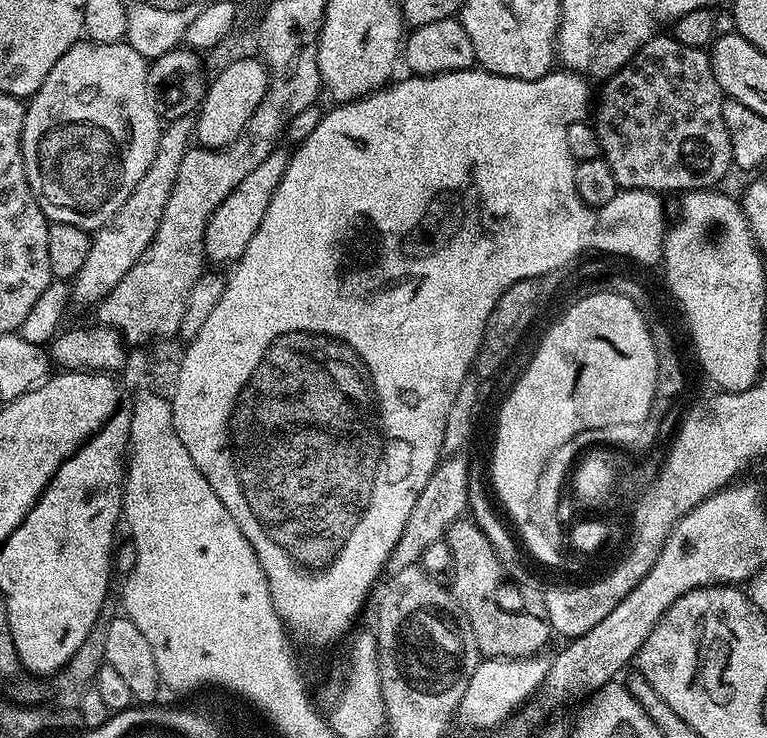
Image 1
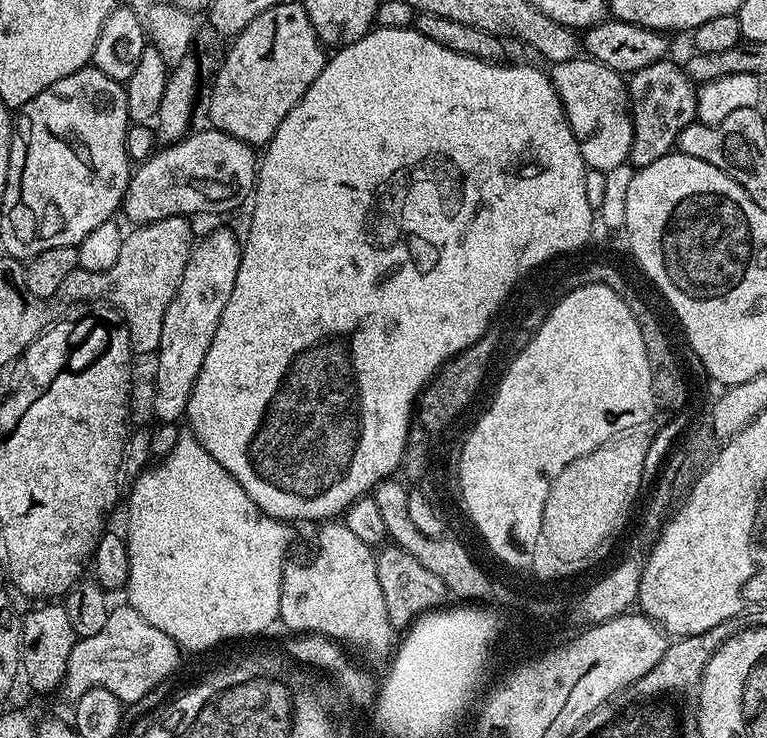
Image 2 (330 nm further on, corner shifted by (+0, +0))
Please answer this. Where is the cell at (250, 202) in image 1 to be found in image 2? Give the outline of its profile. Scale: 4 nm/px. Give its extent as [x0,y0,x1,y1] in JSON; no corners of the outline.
[151,228,241,422]

